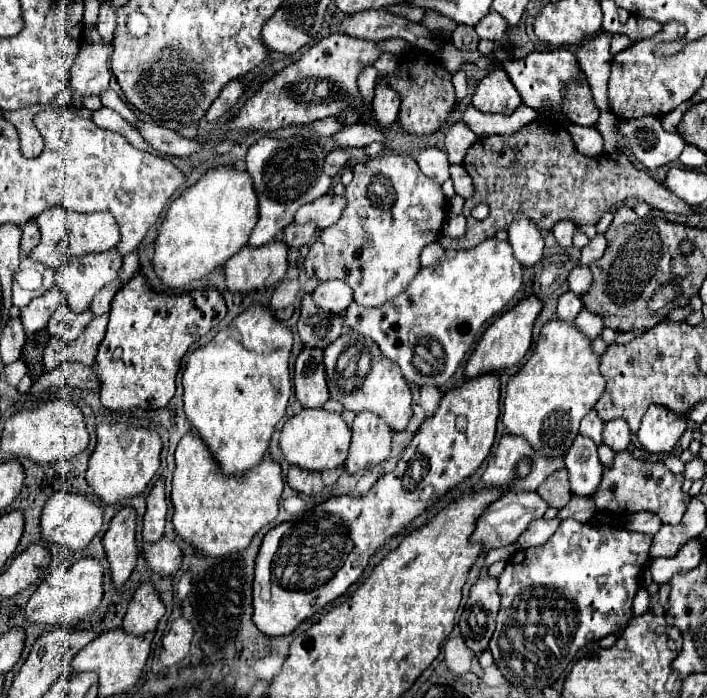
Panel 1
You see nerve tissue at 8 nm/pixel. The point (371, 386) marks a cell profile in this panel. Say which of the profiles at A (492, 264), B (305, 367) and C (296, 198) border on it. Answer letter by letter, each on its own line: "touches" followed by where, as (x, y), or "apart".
A: touches (381, 352)
B: touches (326, 373)
C: apart

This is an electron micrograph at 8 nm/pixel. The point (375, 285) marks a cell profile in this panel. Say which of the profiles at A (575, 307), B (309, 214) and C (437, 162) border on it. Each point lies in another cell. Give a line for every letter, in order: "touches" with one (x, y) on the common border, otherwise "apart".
A: apart
B: touches (340, 217)
C: touches (425, 174)

